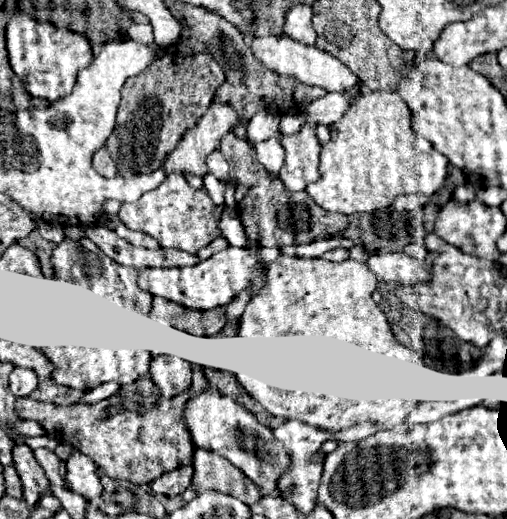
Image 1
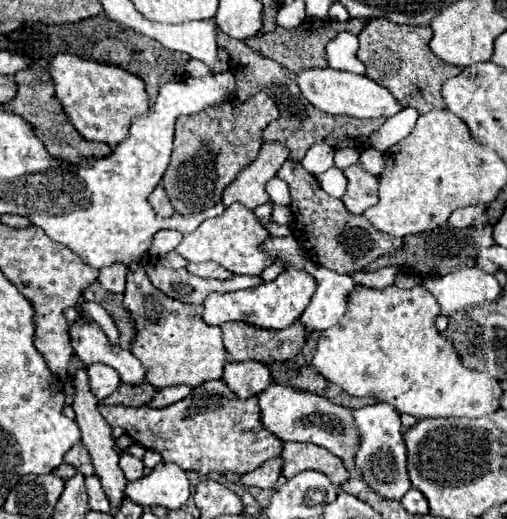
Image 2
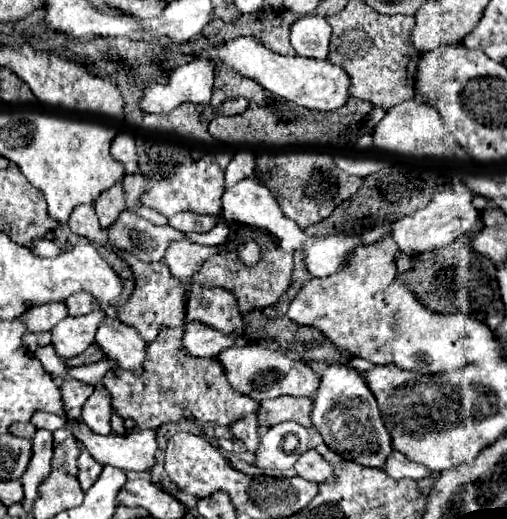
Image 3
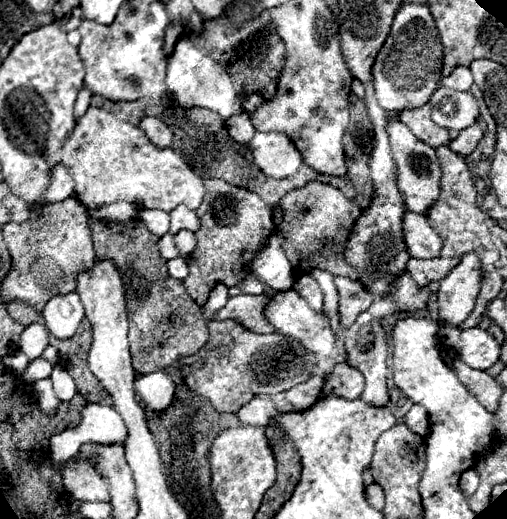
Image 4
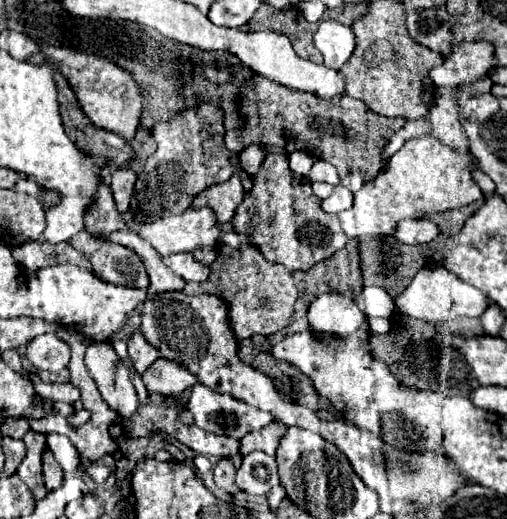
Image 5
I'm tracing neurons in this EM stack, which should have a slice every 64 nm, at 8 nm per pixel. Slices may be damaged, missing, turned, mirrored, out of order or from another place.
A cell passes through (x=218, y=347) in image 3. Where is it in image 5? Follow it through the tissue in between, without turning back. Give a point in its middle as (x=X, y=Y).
(x=164, y=378)

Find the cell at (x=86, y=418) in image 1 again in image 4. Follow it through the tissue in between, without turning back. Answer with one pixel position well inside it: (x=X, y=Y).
(x=464, y=227)

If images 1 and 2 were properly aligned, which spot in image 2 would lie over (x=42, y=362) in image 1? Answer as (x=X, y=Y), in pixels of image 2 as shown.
(x=122, y=358)

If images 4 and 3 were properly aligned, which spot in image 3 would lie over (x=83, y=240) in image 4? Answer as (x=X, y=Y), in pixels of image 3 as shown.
(x=362, y=90)

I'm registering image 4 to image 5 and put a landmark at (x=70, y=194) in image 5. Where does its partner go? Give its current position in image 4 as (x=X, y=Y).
(x=344, y=431)

